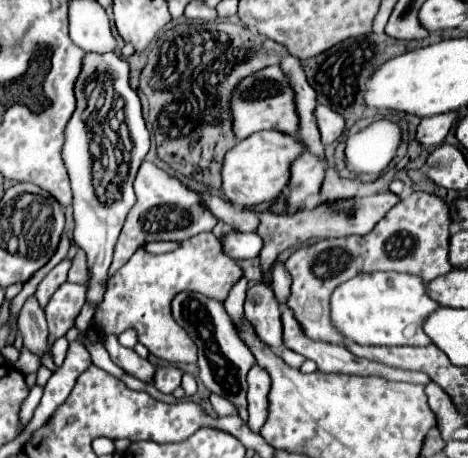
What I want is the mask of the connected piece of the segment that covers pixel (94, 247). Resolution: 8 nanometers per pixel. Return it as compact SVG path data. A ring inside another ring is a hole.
M106 52L106 54L84 54L84 64L80 70L80 78L76 80L76 112L66 124L64 130L64 164L68 168L70 176L70 186L74 192L74 244L86 252L86 264L88 264L88 288L86 288L86 302L90 302L94 308L104 298L104 288L106 288L106 278L108 278L108 268L112 264L112 252L114 244L118 240L118 234L122 230L122 224L132 210L136 196L134 196L134 176L148 154L150 148L150 132L146 130L144 118L142 118L142 108L140 108L140 98L138 94L130 88L128 84L128 62L118 56L116 52ZM104 72L110 72L106 82L92 82L92 90L86 90L86 82L90 78L98 78ZM98 190L104 190L112 196L98 196Z

